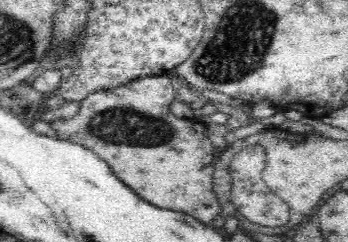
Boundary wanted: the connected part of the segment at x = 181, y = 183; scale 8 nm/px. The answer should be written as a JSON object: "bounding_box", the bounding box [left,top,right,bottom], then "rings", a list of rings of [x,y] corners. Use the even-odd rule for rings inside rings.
{"bounding_box":[51,75,222,223],"rings":[[[167,75],[144,76],[107,90],[96,90],[80,101],[80,110],[69,118],[51,123],[60,140],[83,145],[99,155],[113,173],[131,186],[141,198],[167,210],[191,214],[202,223],[222,214],[217,195],[213,192],[213,163],[218,151],[207,137],[207,126],[199,120],[184,119],[171,114],[170,104],[178,99],[178,88]]]}

